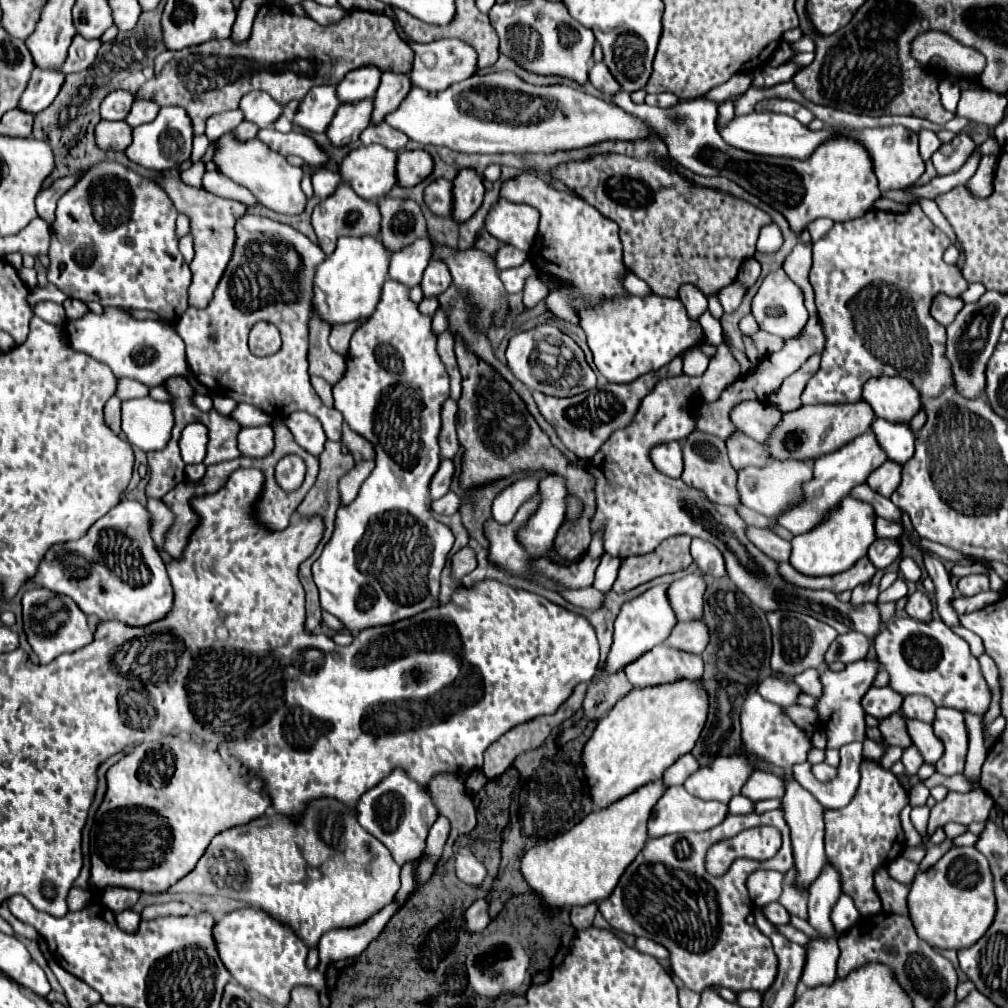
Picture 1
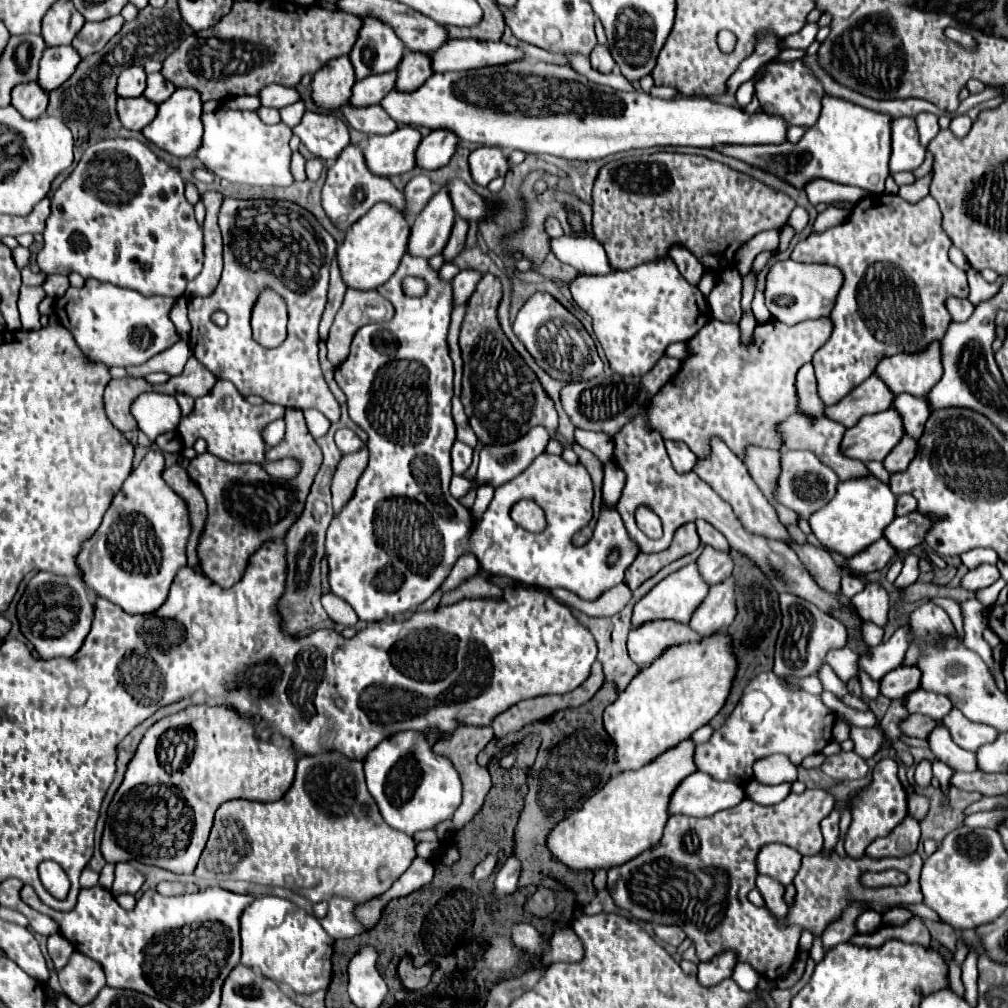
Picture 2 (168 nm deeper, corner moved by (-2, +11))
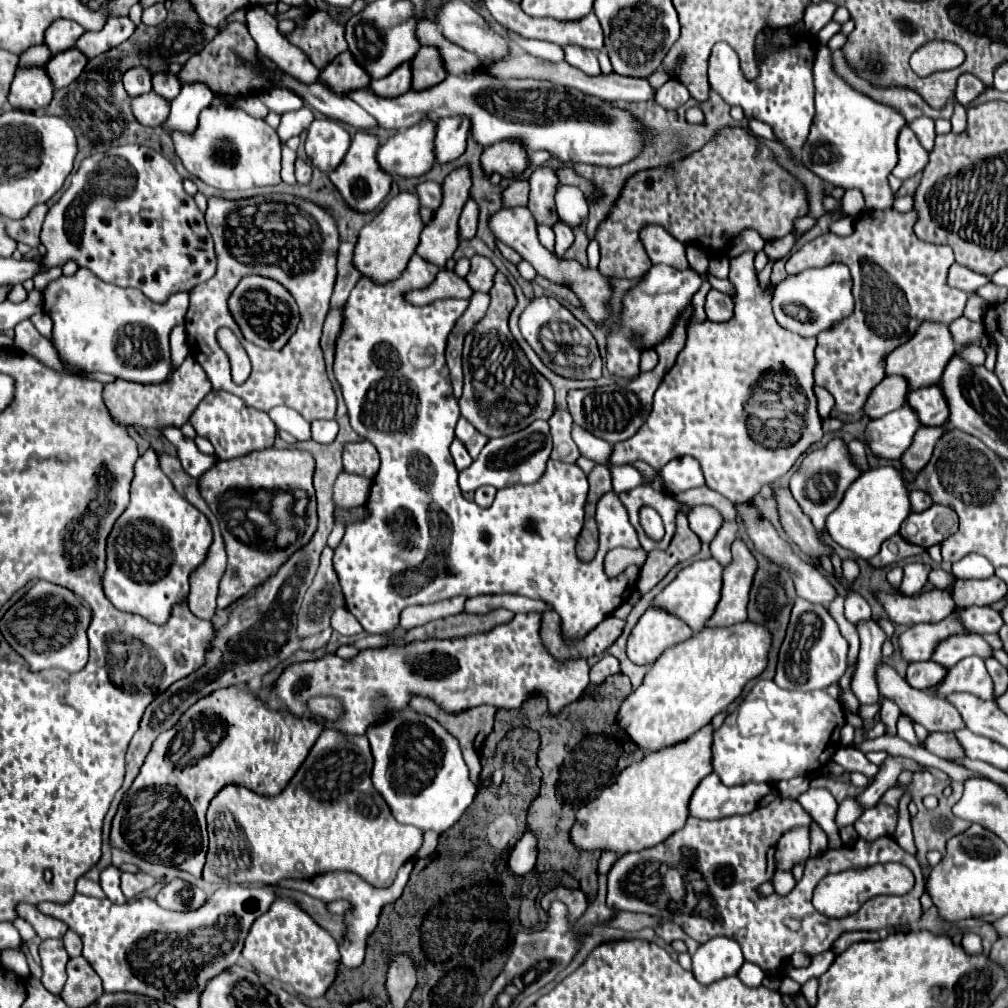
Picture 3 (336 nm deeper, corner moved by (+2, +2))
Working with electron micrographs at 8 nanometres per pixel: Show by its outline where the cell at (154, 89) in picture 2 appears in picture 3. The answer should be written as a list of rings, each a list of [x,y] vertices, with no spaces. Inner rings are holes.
[[[156,72],[152,78],[152,86],[154,86],[154,92],[166,100],[174,100],[182,88],[180,78],[174,72]]]

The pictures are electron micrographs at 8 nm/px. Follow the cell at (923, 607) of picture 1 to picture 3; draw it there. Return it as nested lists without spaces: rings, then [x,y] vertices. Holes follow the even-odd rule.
[[[980,634],[950,636],[936,648],[936,652],[932,654],[932,660],[950,668],[952,664],[958,664],[968,656],[980,656],[982,660],[988,660],[992,658],[992,648]]]

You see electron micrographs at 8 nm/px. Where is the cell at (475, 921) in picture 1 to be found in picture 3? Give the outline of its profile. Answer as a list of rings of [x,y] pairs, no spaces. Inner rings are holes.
[[[526,830],[524,836],[516,842],[516,846],[514,846],[512,854],[510,854],[508,866],[510,866],[510,870],[512,870],[516,876],[528,874],[528,872],[534,870],[534,866],[536,866],[536,856],[538,856],[536,836],[534,836],[534,832]]]

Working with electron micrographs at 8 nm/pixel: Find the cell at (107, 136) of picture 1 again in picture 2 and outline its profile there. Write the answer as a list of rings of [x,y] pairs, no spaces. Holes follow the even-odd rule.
[[[144,97],[118,99],[116,103],[116,115],[122,127],[130,131],[142,131],[156,117],[156,111],[158,107]]]

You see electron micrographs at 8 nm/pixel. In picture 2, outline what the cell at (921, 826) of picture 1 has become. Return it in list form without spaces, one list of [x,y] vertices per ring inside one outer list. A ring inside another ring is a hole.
[[[920,761],[918,767],[916,767],[916,773],[914,773],[914,783],[922,789],[926,789],[932,781],[932,765],[930,761]]]

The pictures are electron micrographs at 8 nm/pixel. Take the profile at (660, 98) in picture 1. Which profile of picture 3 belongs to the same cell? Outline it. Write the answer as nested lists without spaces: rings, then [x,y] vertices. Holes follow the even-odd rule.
[[[670,80],[666,82],[658,92],[656,92],[656,102],[668,110],[680,108],[682,104],[686,104],[690,98],[686,86],[680,80]]]

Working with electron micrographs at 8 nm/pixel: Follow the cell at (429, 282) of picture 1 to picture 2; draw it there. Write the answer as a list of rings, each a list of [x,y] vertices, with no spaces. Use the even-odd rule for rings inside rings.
[[[456,219],[454,227],[452,227],[452,233],[450,233],[450,239],[442,251],[442,257],[444,257],[444,263],[452,263],[454,257],[464,249],[464,241],[466,241],[466,231],[468,231],[468,223],[464,219]]]

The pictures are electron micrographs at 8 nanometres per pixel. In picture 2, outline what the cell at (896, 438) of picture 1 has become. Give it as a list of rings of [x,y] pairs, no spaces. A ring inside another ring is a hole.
[[[902,393],[902,395],[894,397],[892,409],[900,411],[900,417],[904,423],[904,433],[912,435],[912,439],[920,439],[920,435],[924,431],[924,423],[932,411],[928,407],[928,401],[924,397],[912,397],[908,393]]]

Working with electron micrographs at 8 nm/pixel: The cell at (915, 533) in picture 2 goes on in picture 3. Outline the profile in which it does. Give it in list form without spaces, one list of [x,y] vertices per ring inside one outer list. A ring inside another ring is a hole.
[[[934,504],[924,512],[910,514],[904,520],[900,534],[912,544],[930,548],[946,540],[950,534],[954,534],[956,528],[958,528],[956,512],[944,504]]]

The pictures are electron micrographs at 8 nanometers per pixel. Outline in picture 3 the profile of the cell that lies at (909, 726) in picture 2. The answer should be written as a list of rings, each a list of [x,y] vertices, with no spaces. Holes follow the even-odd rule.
[[[932,732],[926,738],[924,748],[932,754],[936,754],[942,760],[954,762],[958,758],[964,758],[964,750],[960,748],[960,742],[956,740],[954,734],[946,734],[946,732]]]

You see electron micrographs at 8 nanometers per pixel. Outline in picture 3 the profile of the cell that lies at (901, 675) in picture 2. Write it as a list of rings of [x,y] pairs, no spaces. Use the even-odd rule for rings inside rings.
[[[926,660],[926,662],[916,662],[916,664],[908,666],[906,682],[912,688],[926,690],[926,688],[932,688],[932,686],[938,686],[944,680],[946,674],[948,674],[948,668]]]

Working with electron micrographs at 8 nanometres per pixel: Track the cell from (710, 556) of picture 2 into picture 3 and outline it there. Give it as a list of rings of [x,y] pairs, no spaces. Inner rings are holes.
[[[734,520],[734,522],[724,522],[716,534],[716,538],[710,542],[710,548],[712,548],[712,556],[722,564],[722,566],[728,566],[730,562],[730,546],[736,538],[736,530],[740,528],[740,522]]]

